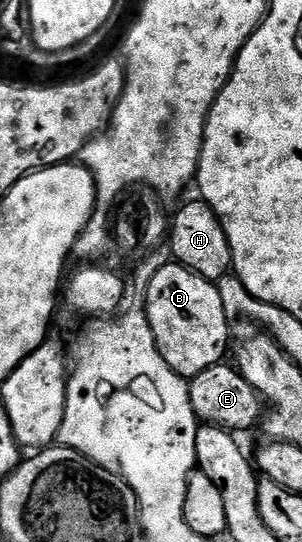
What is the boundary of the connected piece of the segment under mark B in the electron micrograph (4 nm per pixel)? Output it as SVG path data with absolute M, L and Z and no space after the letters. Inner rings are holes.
M167 262L145 285L144 292L144 311L152 326L156 346L174 373L189 378L227 359L232 320L224 310L224 302L220 302L215 281L205 280L180 263Z

